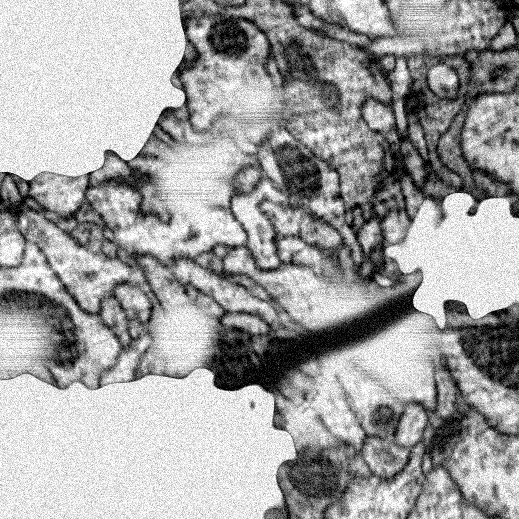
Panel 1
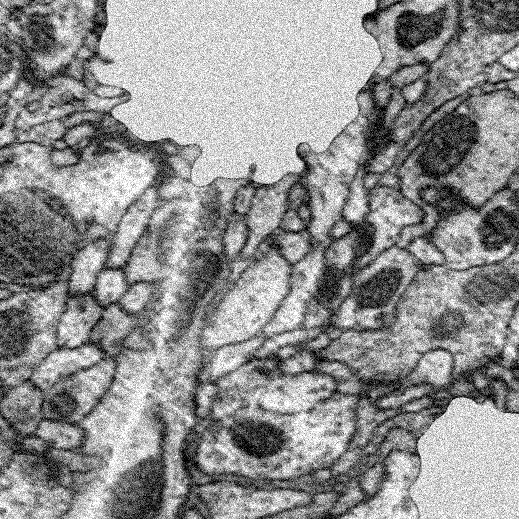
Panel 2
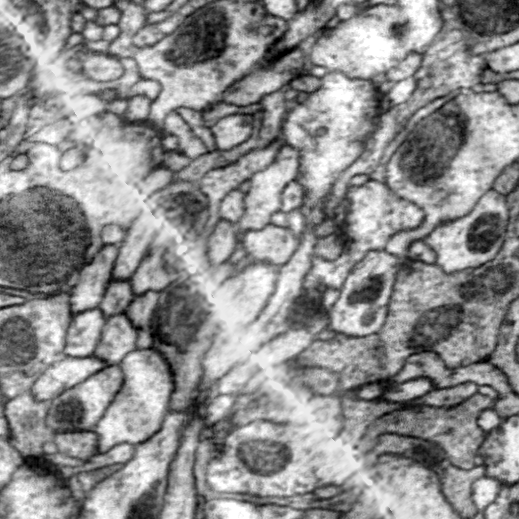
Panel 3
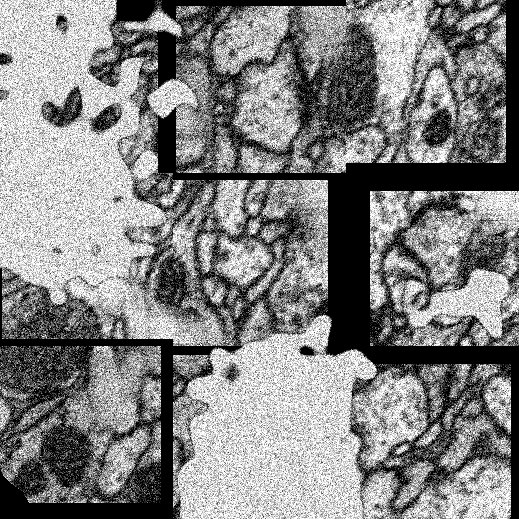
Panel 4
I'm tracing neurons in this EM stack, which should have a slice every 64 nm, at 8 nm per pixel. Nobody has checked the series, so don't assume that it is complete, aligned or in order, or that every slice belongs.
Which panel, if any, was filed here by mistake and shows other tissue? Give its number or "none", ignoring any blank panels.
none

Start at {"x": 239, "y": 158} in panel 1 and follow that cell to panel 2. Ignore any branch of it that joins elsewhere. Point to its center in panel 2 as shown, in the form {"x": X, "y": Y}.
{"x": 390, "y": 211}

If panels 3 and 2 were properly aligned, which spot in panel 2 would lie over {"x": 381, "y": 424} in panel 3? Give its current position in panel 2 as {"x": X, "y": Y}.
{"x": 392, "y": 425}

